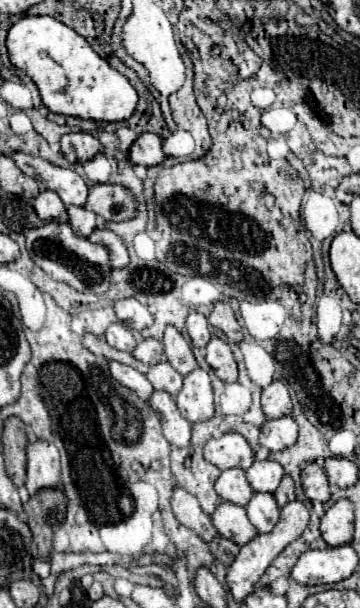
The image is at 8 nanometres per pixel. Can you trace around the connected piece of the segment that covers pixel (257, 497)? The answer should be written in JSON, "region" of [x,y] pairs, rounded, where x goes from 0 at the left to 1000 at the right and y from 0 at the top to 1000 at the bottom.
{"region":[[[706,811],[706,817],[683,831],[683,844],[717,877],[750,877],[778,857],[778,834],[767,831],[756,811]]]}

